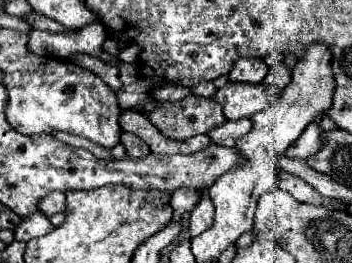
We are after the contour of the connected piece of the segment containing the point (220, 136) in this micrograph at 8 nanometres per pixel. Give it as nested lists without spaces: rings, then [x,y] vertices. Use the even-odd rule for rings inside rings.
[[[237,119],[237,121],[225,121],[223,125],[211,129],[211,133],[207,135],[217,145],[235,147],[235,141],[249,131],[251,131],[251,119]]]

